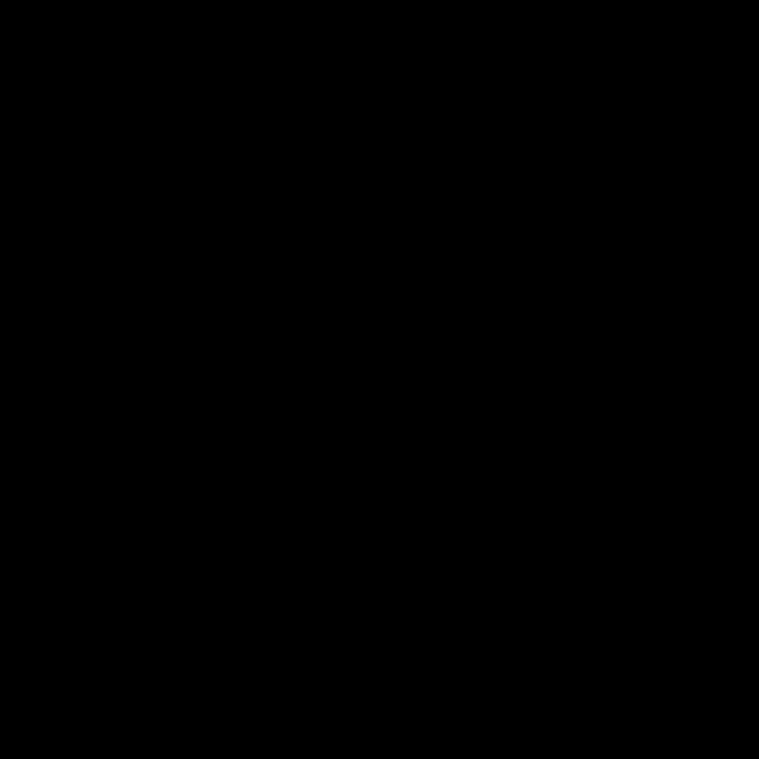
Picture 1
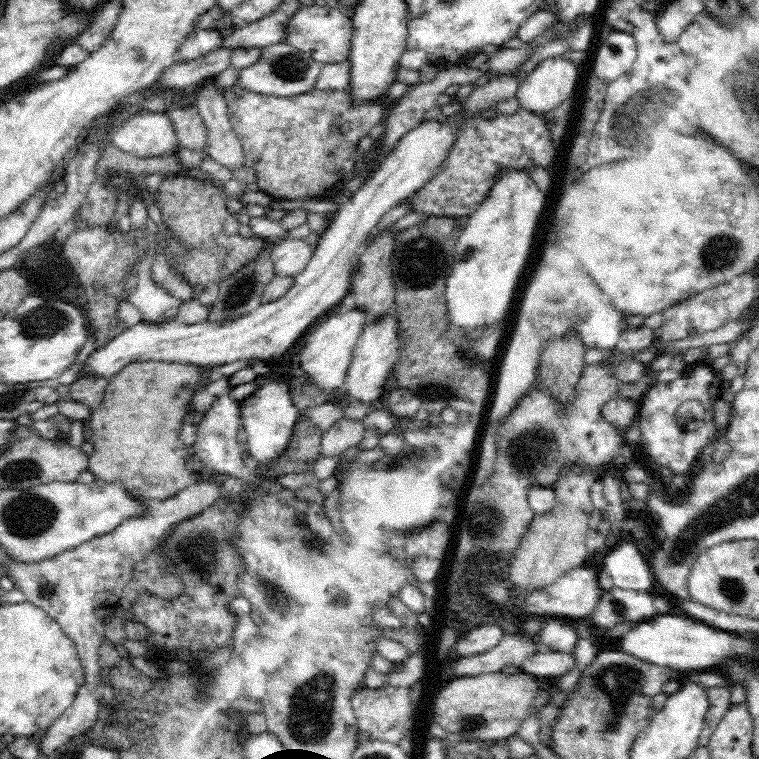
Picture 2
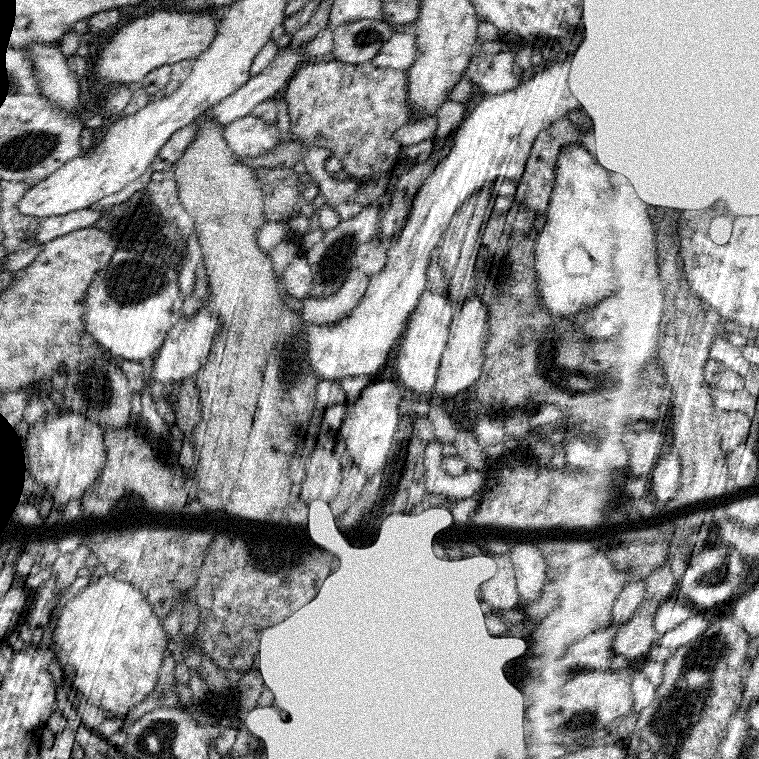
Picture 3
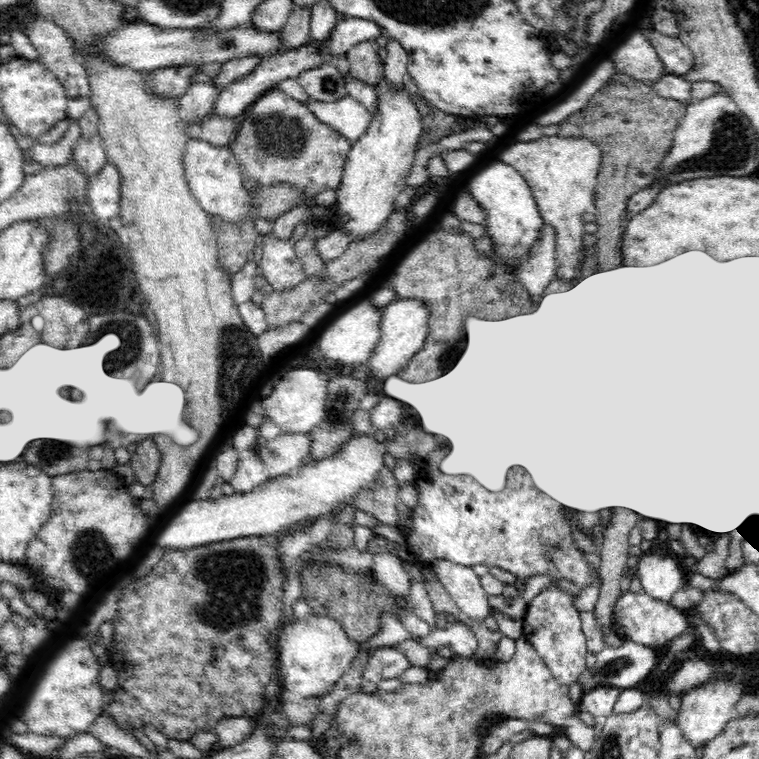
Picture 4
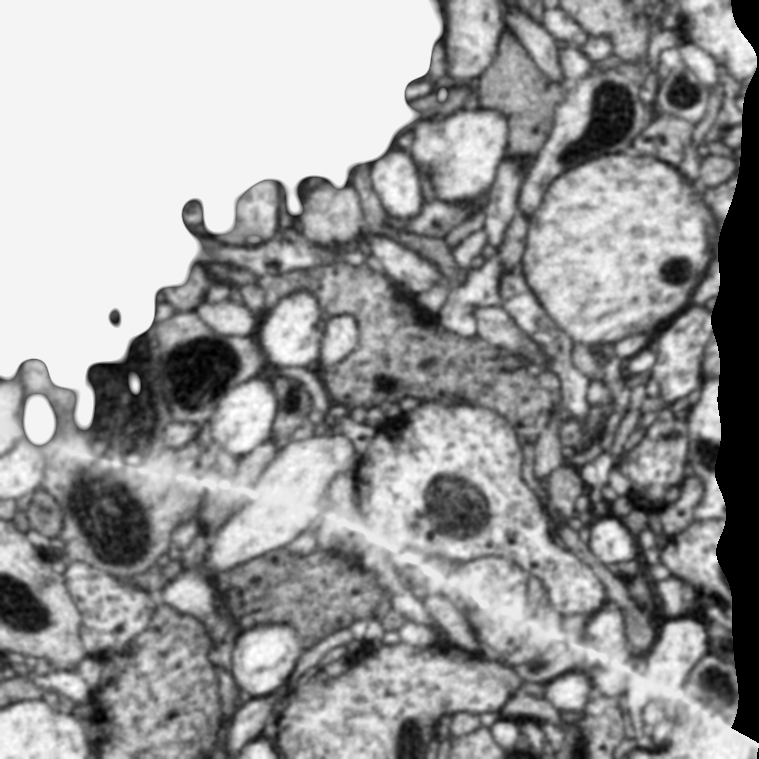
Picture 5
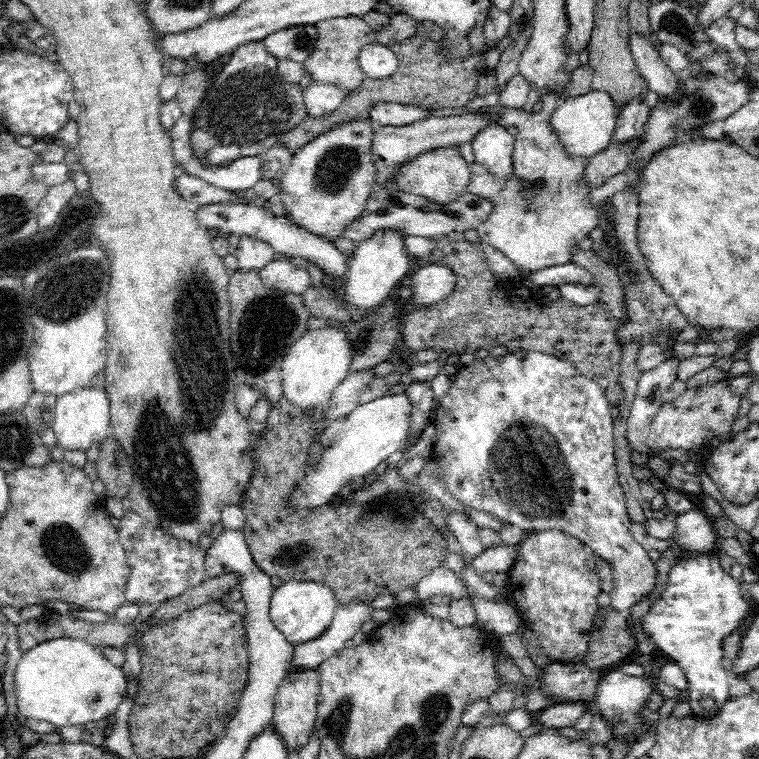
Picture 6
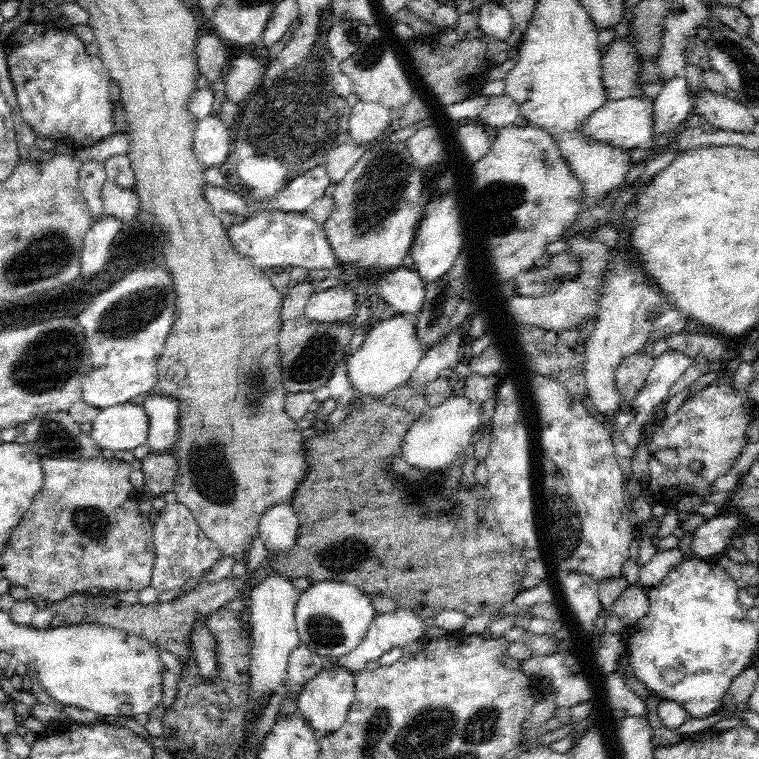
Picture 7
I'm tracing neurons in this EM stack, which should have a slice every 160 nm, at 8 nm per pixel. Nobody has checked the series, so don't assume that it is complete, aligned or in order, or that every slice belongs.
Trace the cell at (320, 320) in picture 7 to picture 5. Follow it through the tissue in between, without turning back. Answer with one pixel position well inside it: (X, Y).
(228, 319)

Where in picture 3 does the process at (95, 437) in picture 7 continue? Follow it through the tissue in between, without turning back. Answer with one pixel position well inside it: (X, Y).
(187, 347)

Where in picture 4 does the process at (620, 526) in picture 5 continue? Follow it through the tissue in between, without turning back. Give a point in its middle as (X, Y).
(660, 575)

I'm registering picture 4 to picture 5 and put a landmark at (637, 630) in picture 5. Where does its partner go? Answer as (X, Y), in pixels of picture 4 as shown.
(685, 656)

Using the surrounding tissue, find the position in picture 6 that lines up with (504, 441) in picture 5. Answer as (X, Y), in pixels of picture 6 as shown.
(588, 417)

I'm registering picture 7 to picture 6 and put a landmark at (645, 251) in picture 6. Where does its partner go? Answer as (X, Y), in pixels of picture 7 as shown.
(636, 257)

